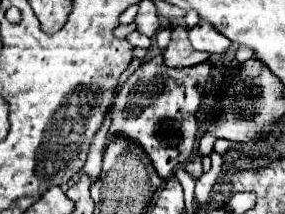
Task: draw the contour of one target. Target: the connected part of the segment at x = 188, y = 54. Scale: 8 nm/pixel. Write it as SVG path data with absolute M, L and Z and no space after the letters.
M177 26L171 32L171 44L167 46L163 58L165 58L165 64L171 68L189 68L189 66L207 62L209 54L193 50L193 46L187 38L187 28Z

